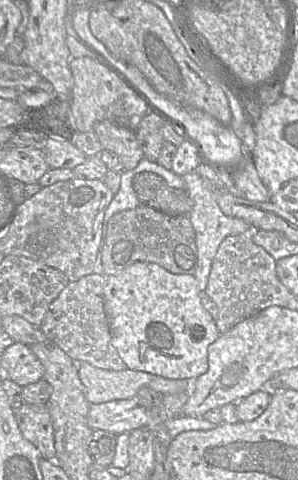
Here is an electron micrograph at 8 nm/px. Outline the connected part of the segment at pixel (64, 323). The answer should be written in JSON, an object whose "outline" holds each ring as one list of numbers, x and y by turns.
{"outline":[[91,273,69,282,51,302,40,325,47,341,55,343,74,361,86,361,106,370,123,370,127,366,112,344,108,316,104,309,104,274]]}

